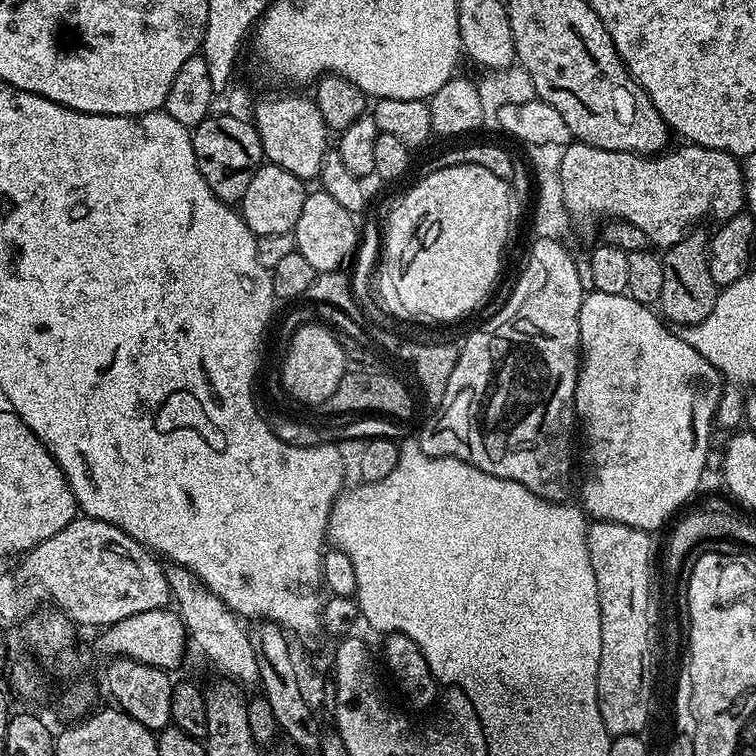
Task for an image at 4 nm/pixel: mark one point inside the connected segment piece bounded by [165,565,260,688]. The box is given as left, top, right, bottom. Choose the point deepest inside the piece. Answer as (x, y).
(216, 630)

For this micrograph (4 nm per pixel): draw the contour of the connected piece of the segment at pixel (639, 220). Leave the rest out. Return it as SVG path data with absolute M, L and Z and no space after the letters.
M579 142L568 144L563 149L561 162L564 211L576 222L586 219L587 216L604 216L603 218L630 222L646 234L649 245L660 250L667 250L682 242L685 236L699 225L696 223L707 216L716 220L715 222L723 222L732 216L741 215L746 208L741 161L722 150L710 150L691 142L681 145L681 148L673 147L659 154L641 154L602 150L598 146Z

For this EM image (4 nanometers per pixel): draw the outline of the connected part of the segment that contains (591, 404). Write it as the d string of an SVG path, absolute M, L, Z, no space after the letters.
M592 290L584 297L580 311L582 359L576 379L576 415L582 421L582 436L584 432L592 459L592 469L584 480L582 508L593 521L609 520L655 533L655 528L667 525L689 503L687 500L695 494L704 476L708 439L726 384L720 371L687 344L683 335L675 336L671 330L649 305L640 304L633 296Z

